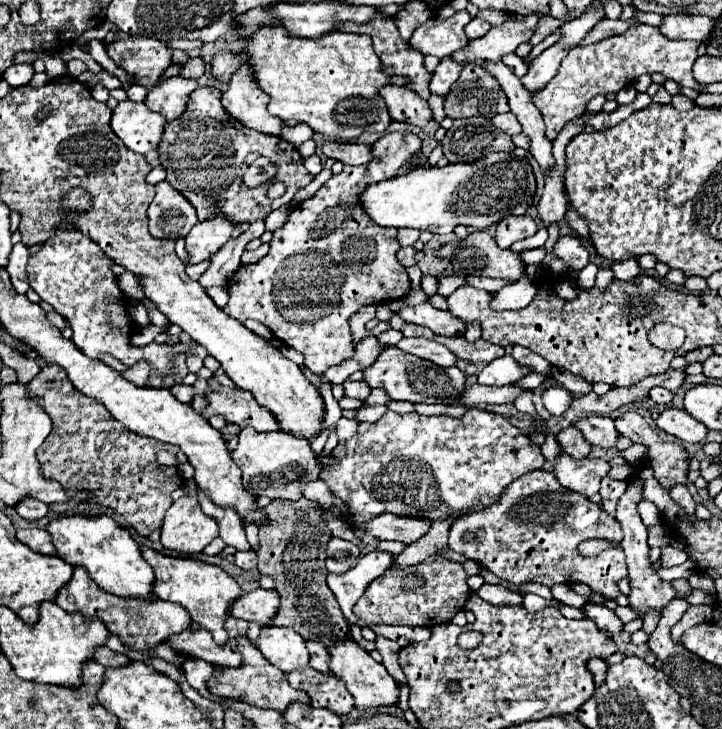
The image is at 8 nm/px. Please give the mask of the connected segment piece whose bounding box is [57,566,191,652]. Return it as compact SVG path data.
M75 568L75 572L73 572L73 578L71 578L71 582L67 584L67 586L63 586L63 590L59 592L59 596L57 596L57 604L63 608L63 610L67 610L69 614L81 614L85 620L93 620L93 618L97 618L97 620L101 620L105 626L107 626L107 630L111 632L111 634L115 634L115 636L119 636L122 643L130 648L128 644L125 644L128 637L133 636L141 636L141 642L138 642L136 649L133 649L137 652L141 652L141 650L151 650L151 648L155 648L155 646L159 646L159 644L163 644L167 638L169 638L169 634L179 634L181 630L187 630L189 626L191 626L191 618L189 618L189 612L181 606L181 604L171 604L171 602L163 602L163 600L127 600L127 598L119 598L119 596L113 596L113 594L107 594L107 592L103 592L97 584L93 584L91 582L91 578L87 578L87 572L83 570L83 568Z

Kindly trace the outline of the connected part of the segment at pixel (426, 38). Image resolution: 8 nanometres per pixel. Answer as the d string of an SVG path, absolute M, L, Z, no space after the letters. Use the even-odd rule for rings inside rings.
M465 10L455 12L447 20L429 18L413 32L411 46L417 48L421 54L433 54L439 58L451 56L453 52L467 46L469 40L465 36L465 24L469 20L471 16Z

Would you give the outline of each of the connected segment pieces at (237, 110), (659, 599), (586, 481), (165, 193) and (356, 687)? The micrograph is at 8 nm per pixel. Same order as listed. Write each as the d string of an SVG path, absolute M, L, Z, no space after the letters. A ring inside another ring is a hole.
M241 66L241 70L229 82L229 90L221 96L223 108L243 126L263 134L281 136L283 122L281 118L267 112L267 102L269 96L261 94L257 84L253 82L253 72L249 70L249 66Z
M633 472L633 474L627 478L627 490L625 490L625 494L623 494L623 496L619 498L619 502L617 502L617 520L619 520L619 524L621 524L621 528L623 528L623 534L625 534L625 538L621 540L621 548L623 548L625 556L627 556L629 584L631 584L631 592L629 592L627 598L629 598L629 606L631 606L633 610L637 610L639 618L643 618L651 608L657 608L657 610L665 608L665 606L677 596L673 584L661 580L661 578L657 576L657 570L651 568L653 562L649 560L650 547L647 546L647 528L643 526L641 516L639 516L639 512L637 512L637 504L639 504L641 500L643 500L643 494L641 494L641 480L639 480L637 474Z
M561 452L555 464L555 478L561 482L561 486L581 492L585 498L591 498L599 492L599 482L607 472L609 464L601 458L573 460L565 452Z
M167 182L155 186L155 198L147 210L149 232L161 240L185 238L193 224L197 224L197 214L183 194L173 190Z
M355 640L339 642L337 646L329 648L329 654L331 654L331 662L329 662L331 672L335 674L335 678L345 682L347 690L355 698L355 708L359 712L365 712L369 708L397 706L399 704L399 686L397 686L397 682L387 674L385 666L375 662Z

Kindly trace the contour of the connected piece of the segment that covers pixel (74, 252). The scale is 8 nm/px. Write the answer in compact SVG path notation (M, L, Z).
M73 226L59 228L57 234L41 246L37 254L29 258L27 280L29 286L49 302L63 318L69 320L73 328L75 346L89 358L101 360L103 354L111 354L125 366L133 366L139 360L147 360L153 372L163 372L163 384L173 386L171 364L173 364L173 346L169 344L147 344L143 348L129 348L129 320L127 308L117 308L117 298L123 298L117 288L117 278L111 272L111 258L101 254L101 248L83 236Z

